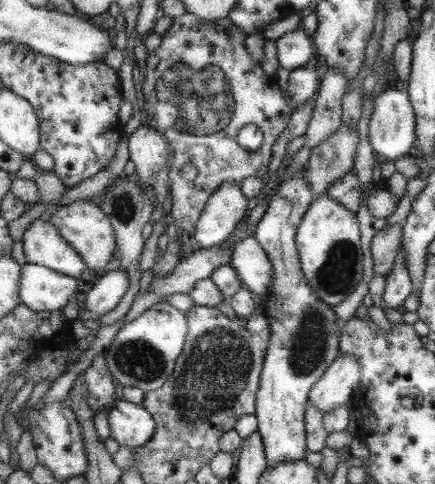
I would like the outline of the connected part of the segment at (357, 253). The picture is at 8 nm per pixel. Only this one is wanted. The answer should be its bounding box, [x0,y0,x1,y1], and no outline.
[297,193,363,307]

